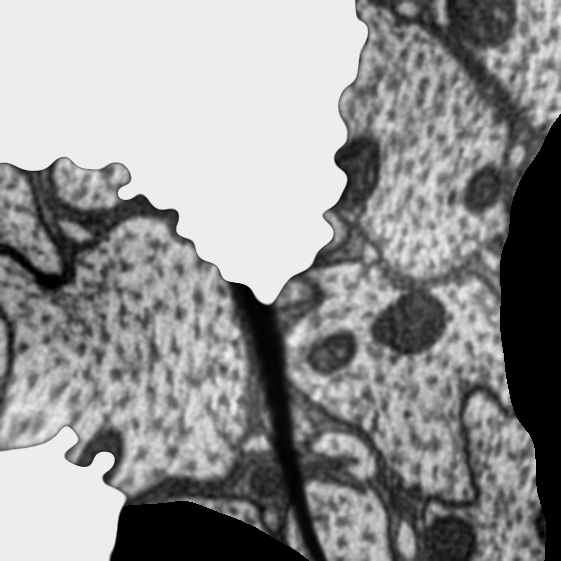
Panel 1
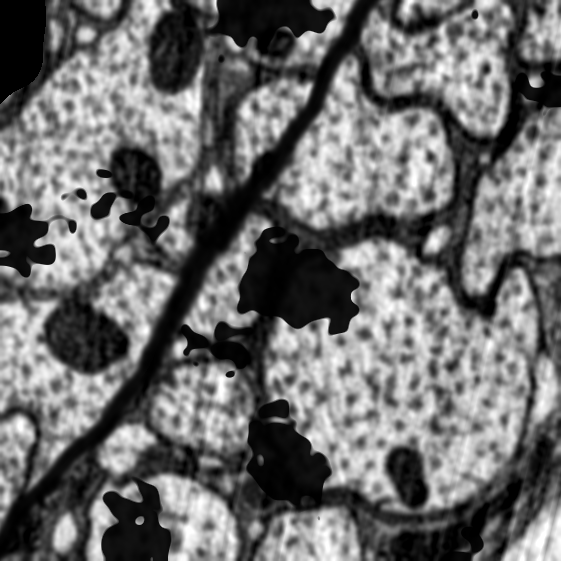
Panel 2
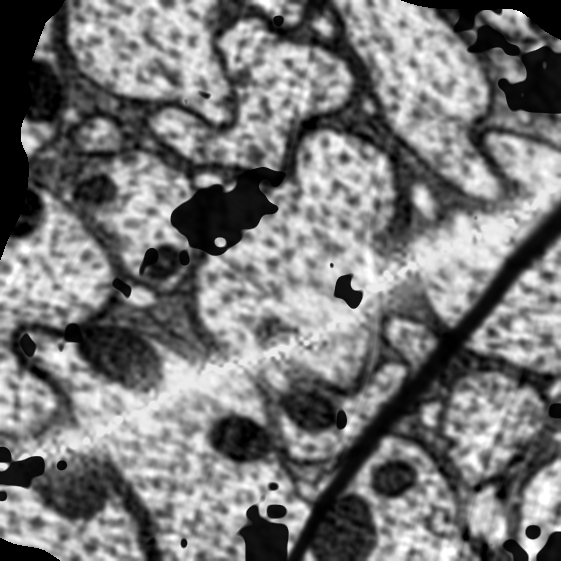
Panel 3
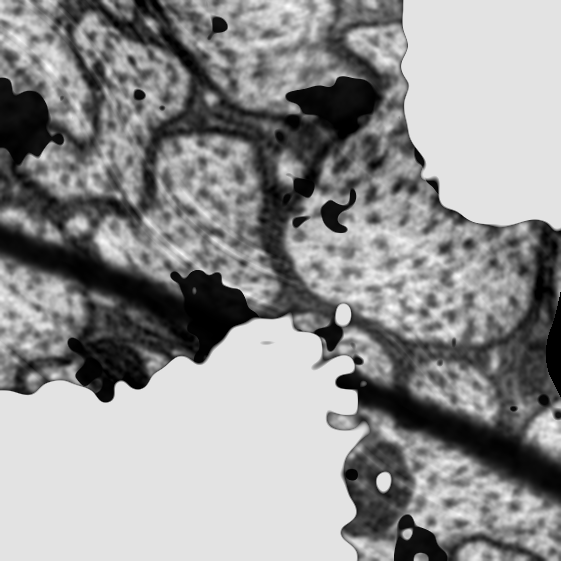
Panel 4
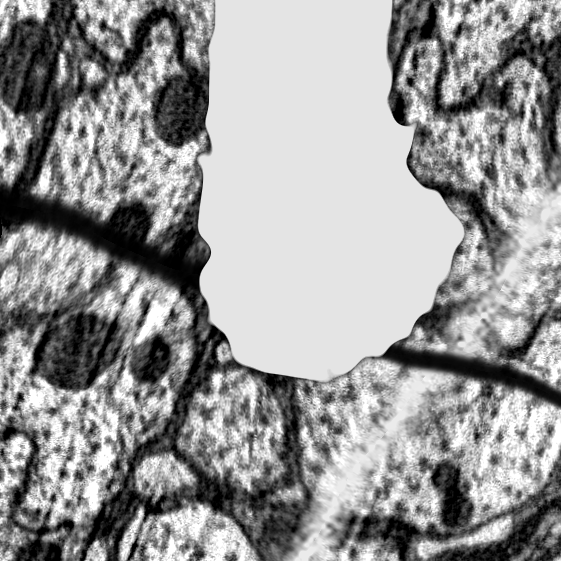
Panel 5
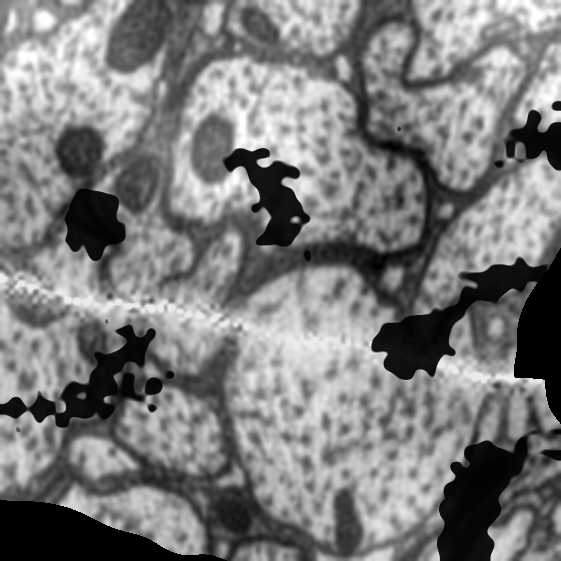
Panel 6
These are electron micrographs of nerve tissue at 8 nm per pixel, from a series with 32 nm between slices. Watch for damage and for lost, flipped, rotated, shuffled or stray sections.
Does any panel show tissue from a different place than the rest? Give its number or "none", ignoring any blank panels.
none

